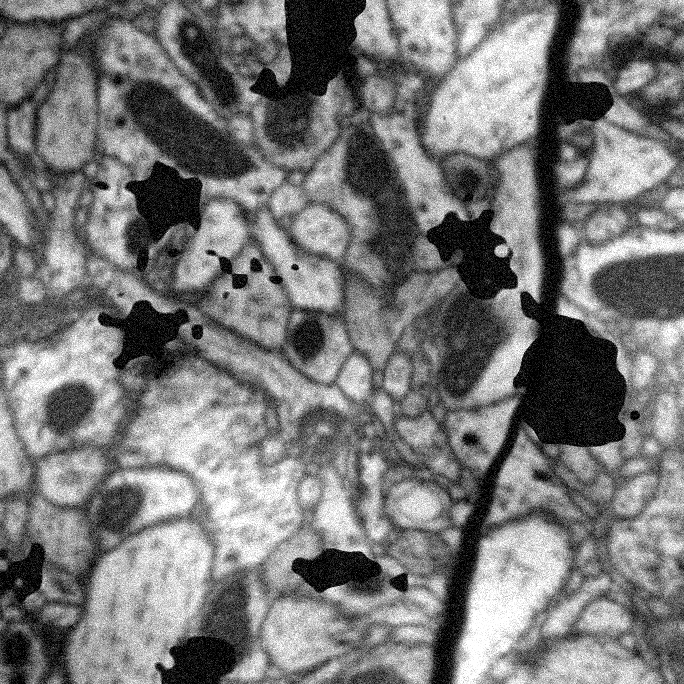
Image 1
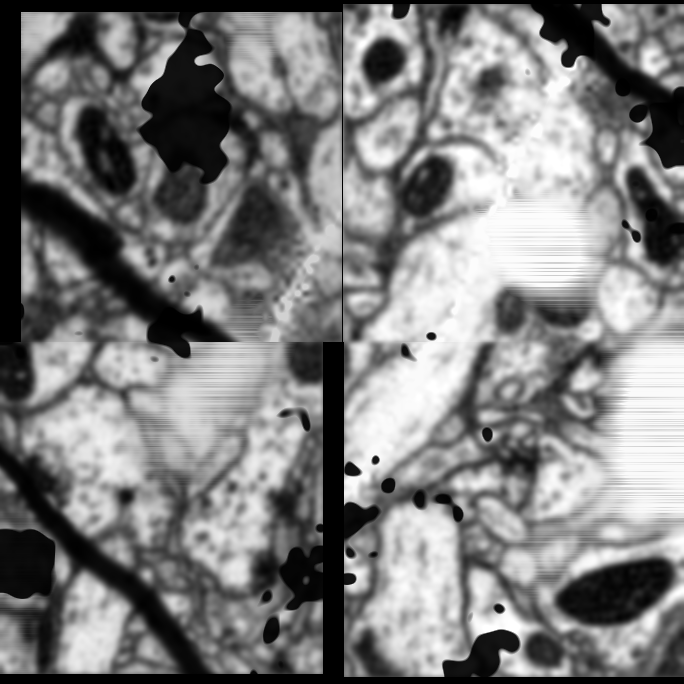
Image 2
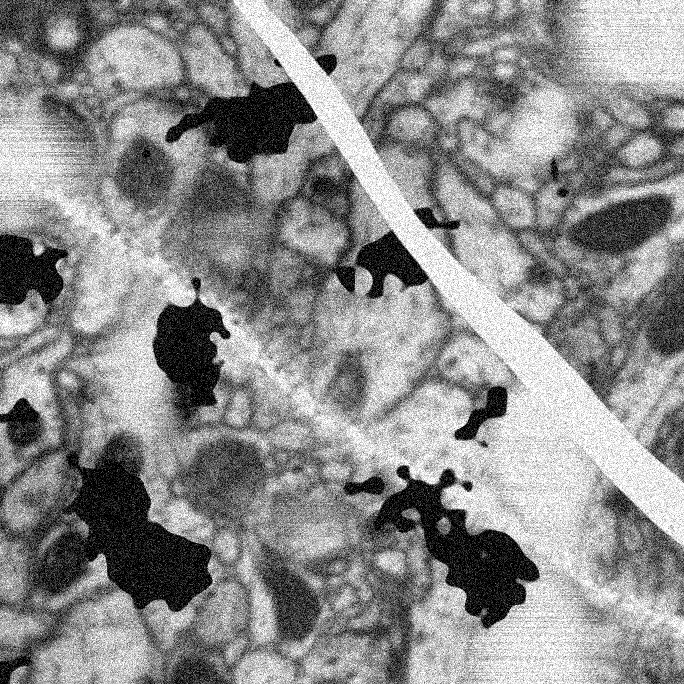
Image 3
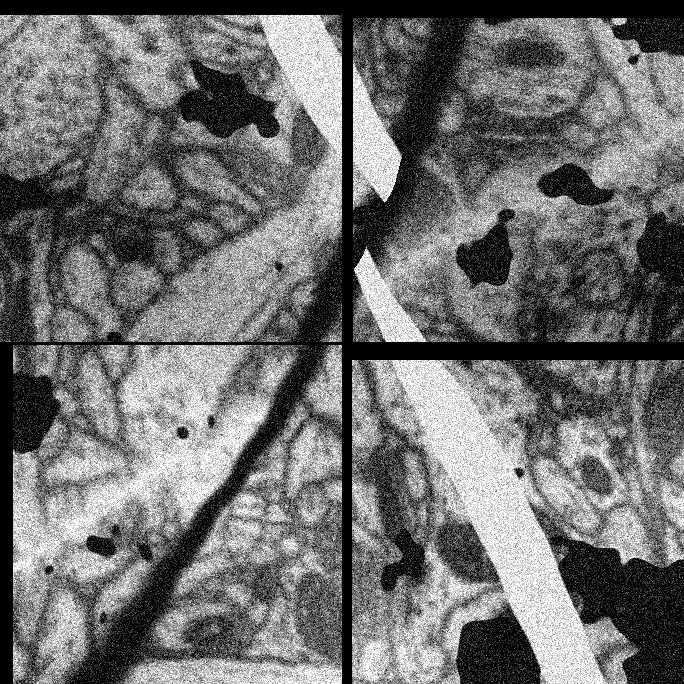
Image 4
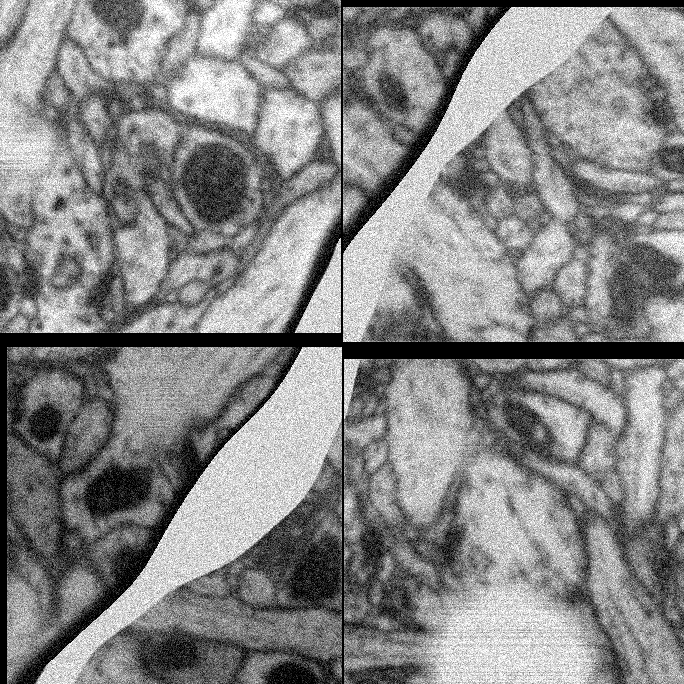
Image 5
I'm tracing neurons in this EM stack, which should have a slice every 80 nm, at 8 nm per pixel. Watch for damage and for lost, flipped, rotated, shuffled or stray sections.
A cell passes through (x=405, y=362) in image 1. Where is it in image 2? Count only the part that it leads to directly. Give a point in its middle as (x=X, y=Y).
(x=654, y=60)

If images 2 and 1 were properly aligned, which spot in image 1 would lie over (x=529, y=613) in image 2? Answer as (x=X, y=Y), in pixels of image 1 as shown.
(x=571, y=295)

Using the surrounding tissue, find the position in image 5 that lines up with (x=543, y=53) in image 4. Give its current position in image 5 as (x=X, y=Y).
(x=109, y=1)

